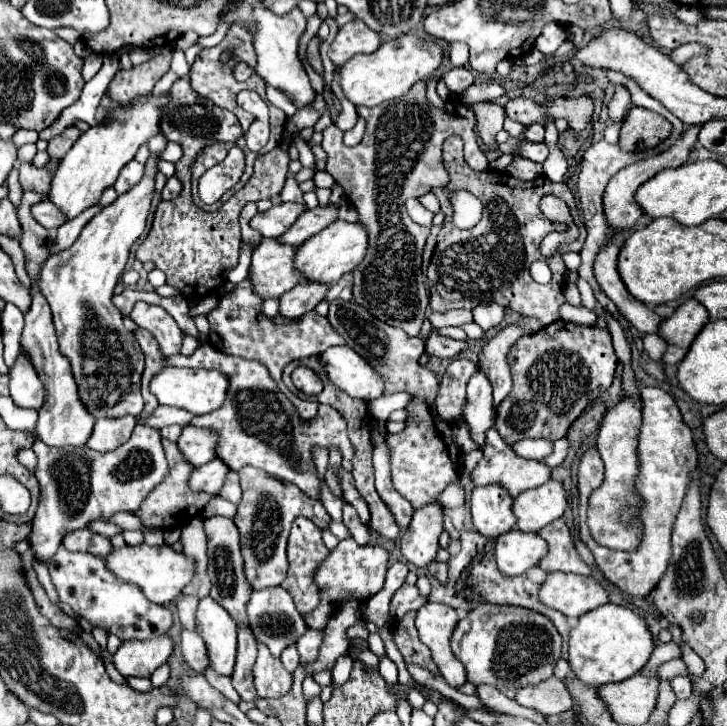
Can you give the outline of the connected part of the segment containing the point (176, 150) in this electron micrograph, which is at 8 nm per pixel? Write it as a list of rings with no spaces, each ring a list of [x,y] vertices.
[[[170,143],[162,153],[162,159],[170,161],[170,163],[178,163],[180,157],[182,157],[182,147],[178,143]]]

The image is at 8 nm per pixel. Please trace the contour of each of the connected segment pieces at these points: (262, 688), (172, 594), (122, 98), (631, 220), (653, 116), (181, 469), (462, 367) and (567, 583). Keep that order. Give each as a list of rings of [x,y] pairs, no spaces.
[[[258,645],[258,659],[254,665],[254,683],[258,697],[282,697],[290,691],[292,675],[286,673],[282,661],[274,657],[266,645]]]
[[[140,543],[134,547],[126,545],[122,549],[112,549],[112,553],[106,557],[106,563],[108,563],[108,569],[116,573],[116,577],[128,583],[136,583],[150,601],[160,605],[172,599],[178,599],[182,589],[192,581],[194,569],[196,569],[196,561],[192,557],[188,557],[186,553],[174,551],[166,543],[160,547],[150,547],[146,543]]]
[[[164,47],[154,59],[132,67],[128,71],[118,71],[112,83],[108,85],[108,95],[118,105],[126,105],[128,101],[136,99],[138,95],[148,95],[156,81],[170,69],[172,61],[172,47]]]
[[[700,123],[688,127],[688,129],[680,135],[680,139],[678,139],[668,151],[662,151],[662,153],[658,153],[658,155],[654,155],[654,157],[650,157],[650,159],[636,161],[634,165],[628,165],[626,169],[618,171],[618,173],[610,179],[610,183],[608,183],[608,187],[606,187],[606,193],[604,193],[604,213],[606,213],[608,223],[612,223],[612,225],[618,227],[618,229],[632,229],[632,227],[636,225],[636,221],[638,221],[640,215],[642,215],[642,207],[634,201],[634,195],[636,195],[638,187],[640,187],[642,183],[646,183],[648,179],[652,179],[652,177],[654,177],[656,173],[660,173],[662,169],[666,169],[666,167],[680,167],[682,163],[686,163],[688,153],[692,151],[694,143],[698,141],[698,129],[700,129],[700,127],[702,127]]]
[[[632,107],[620,129],[618,145],[626,151],[652,149],[660,141],[664,141],[670,135],[670,131],[672,131],[672,125],[662,115],[650,109]]]
[[[162,439],[162,445],[164,445],[164,453],[166,453],[166,459],[168,459],[168,465],[170,465],[170,475],[160,483],[156,485],[156,489],[144,499],[140,511],[136,513],[144,525],[150,525],[150,527],[160,527],[160,529],[170,529],[170,527],[182,527],[186,525],[192,517],[200,515],[200,511],[204,509],[204,505],[214,499],[214,495],[208,495],[208,493],[194,493],[190,489],[190,473],[194,471],[194,467],[186,461],[186,457],[182,457],[182,451],[178,449],[176,443],[168,441],[168,439]]]
[[[468,359],[450,361],[440,381],[440,391],[436,395],[436,409],[444,421],[454,423],[460,419],[464,399],[466,399],[466,383],[476,371],[478,371],[478,365]]]
[[[550,573],[540,589],[540,601],[570,619],[578,619],[586,611],[608,603],[608,591],[594,577]]]

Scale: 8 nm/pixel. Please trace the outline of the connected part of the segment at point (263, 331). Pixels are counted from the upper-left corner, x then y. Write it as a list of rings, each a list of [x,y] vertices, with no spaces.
[[[246,277],[242,283],[238,283],[234,291],[222,295],[218,301],[218,307],[210,315],[206,315],[210,321],[210,331],[214,333],[212,343],[216,343],[216,347],[224,353],[262,361],[268,367],[272,379],[278,383],[280,391],[296,405],[300,417],[312,419],[318,413],[318,403],[302,401],[298,395],[289,391],[282,381],[282,369],[296,357],[320,355],[328,347],[344,345],[345,339],[332,329],[327,317],[320,317],[316,311],[310,311],[310,313],[302,315],[300,319],[292,319],[288,323],[278,325],[262,313],[262,303],[264,301],[254,293],[254,287],[250,285],[250,277]]]

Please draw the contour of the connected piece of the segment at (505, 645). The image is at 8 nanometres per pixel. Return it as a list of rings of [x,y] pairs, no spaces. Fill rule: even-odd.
[[[478,605],[478,609],[468,611],[468,615],[458,621],[452,635],[452,651],[466,665],[470,683],[474,685],[486,683],[500,691],[504,689],[518,691],[522,687],[538,685],[544,679],[552,677],[552,669],[562,655],[562,637],[546,615],[534,613],[532,609],[520,605]]]

